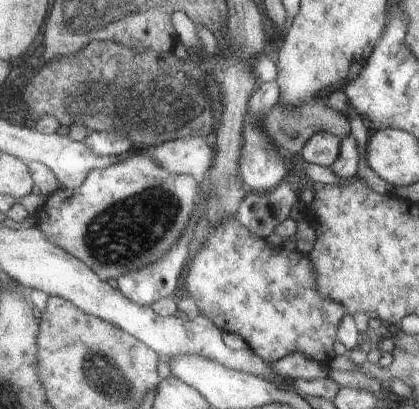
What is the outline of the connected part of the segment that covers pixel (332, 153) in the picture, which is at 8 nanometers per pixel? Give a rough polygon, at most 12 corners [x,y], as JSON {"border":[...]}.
{"border":[[317,133],[303,151],[307,163],[333,167],[341,137]]}

